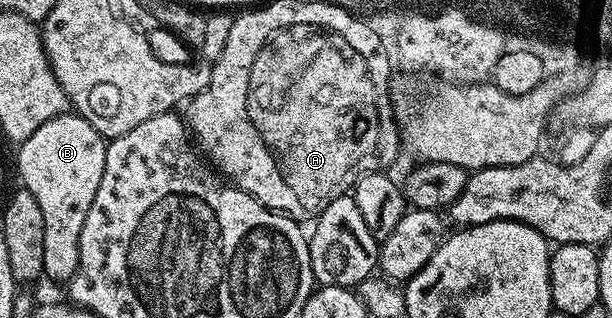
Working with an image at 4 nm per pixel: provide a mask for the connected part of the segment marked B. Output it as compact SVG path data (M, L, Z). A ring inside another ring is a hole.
M56 116L31 138L20 141L17 152L17 172L21 175L24 191L39 202L43 213L43 270L44 279L64 285L73 277L79 266L79 234L87 222L87 210L95 202L95 190L103 179L106 137L101 136L81 116Z

